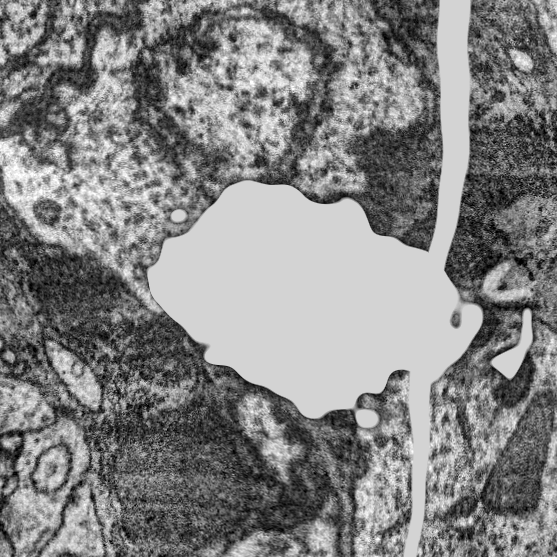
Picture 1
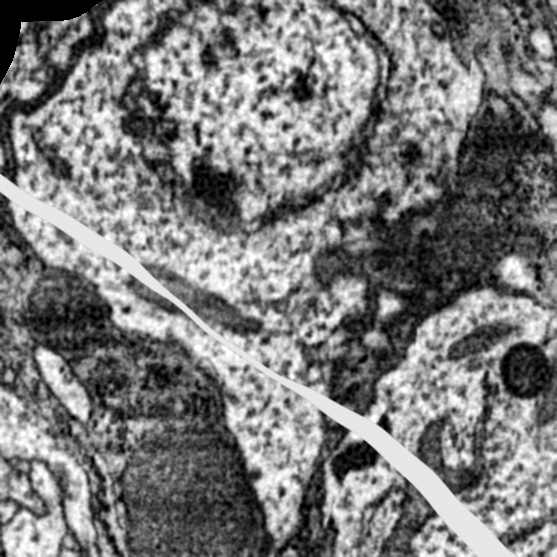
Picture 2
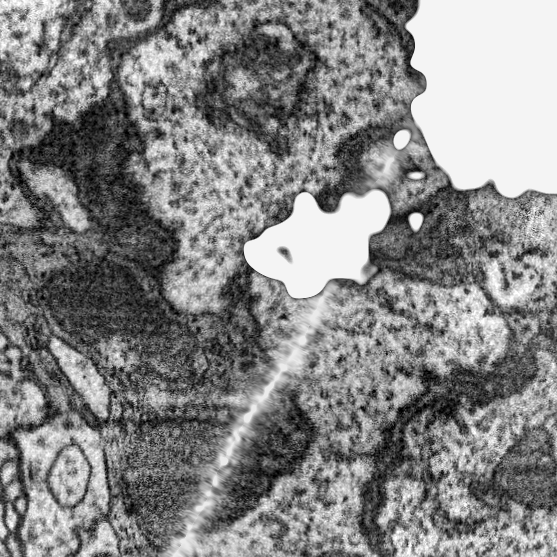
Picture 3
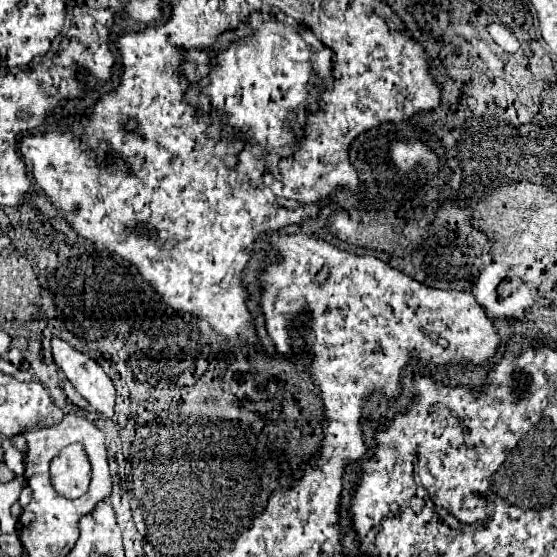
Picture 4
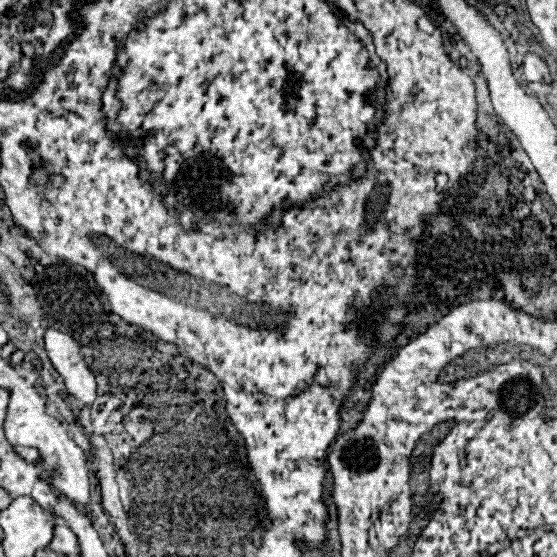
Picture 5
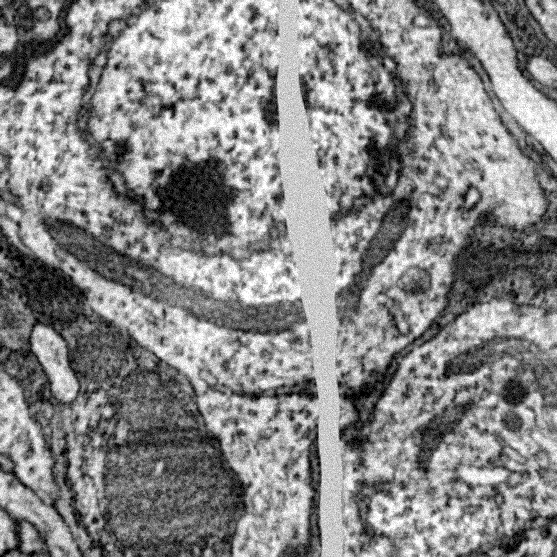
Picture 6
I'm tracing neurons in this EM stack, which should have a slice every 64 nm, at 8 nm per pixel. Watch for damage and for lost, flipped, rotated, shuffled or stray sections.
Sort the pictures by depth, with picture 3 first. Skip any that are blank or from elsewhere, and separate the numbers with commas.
3, 4, 1, 2, 5, 6

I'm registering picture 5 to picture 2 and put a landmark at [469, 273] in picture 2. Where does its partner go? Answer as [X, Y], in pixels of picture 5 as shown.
[462, 290]

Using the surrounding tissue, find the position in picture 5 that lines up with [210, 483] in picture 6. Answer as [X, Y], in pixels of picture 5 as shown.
[226, 492]

